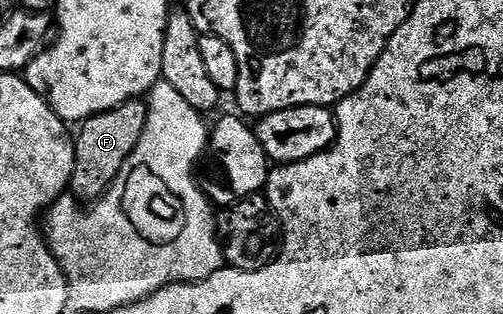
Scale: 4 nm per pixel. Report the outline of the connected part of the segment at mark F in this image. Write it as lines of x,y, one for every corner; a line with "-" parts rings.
143,100
126,102
109,112
101,112
97,116
86,118
78,127
79,134
77,130
74,135
75,163
69,190
80,203
98,202
117,180
121,168
131,158
145,132
149,109
148,103
145,103

